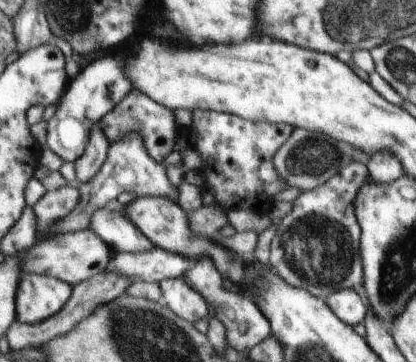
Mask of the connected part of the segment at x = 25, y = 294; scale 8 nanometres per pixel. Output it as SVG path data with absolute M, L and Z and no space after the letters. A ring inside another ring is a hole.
M27 273L21 278L17 293L17 318L30 325L42 323L61 312L73 292L73 285L67 281Z

